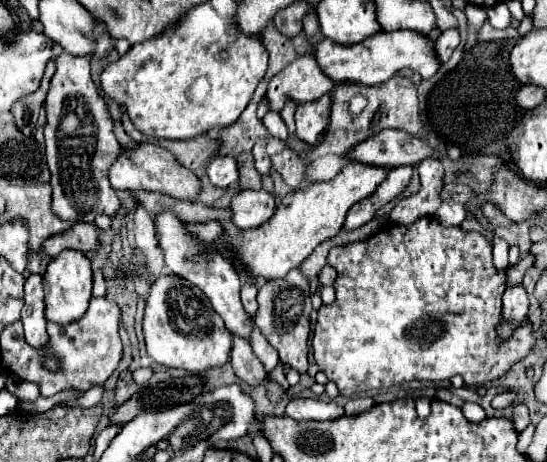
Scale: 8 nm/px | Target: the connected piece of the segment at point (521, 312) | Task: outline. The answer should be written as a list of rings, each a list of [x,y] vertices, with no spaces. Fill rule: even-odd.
[[[522,285],[508,287],[504,293],[504,305],[502,305],[502,325],[498,325],[498,337],[510,337],[514,329],[526,321],[528,313],[528,295],[522,289]]]

